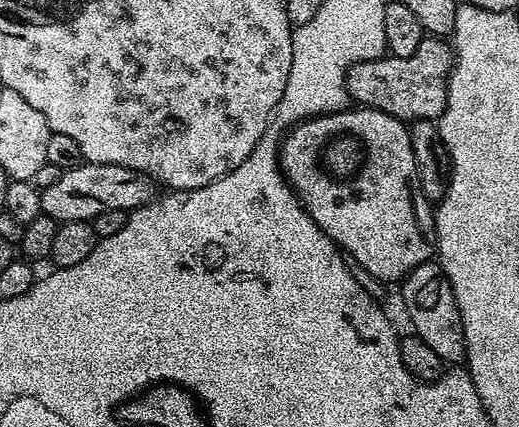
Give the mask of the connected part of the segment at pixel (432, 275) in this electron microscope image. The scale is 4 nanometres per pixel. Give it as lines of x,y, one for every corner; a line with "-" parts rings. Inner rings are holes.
430,260
419,264
400,283
401,298
405,301
405,310
409,313
412,333
428,344
445,363
459,364
465,362
465,337
463,336
463,320
459,316
459,304
455,304
455,296
440,262

